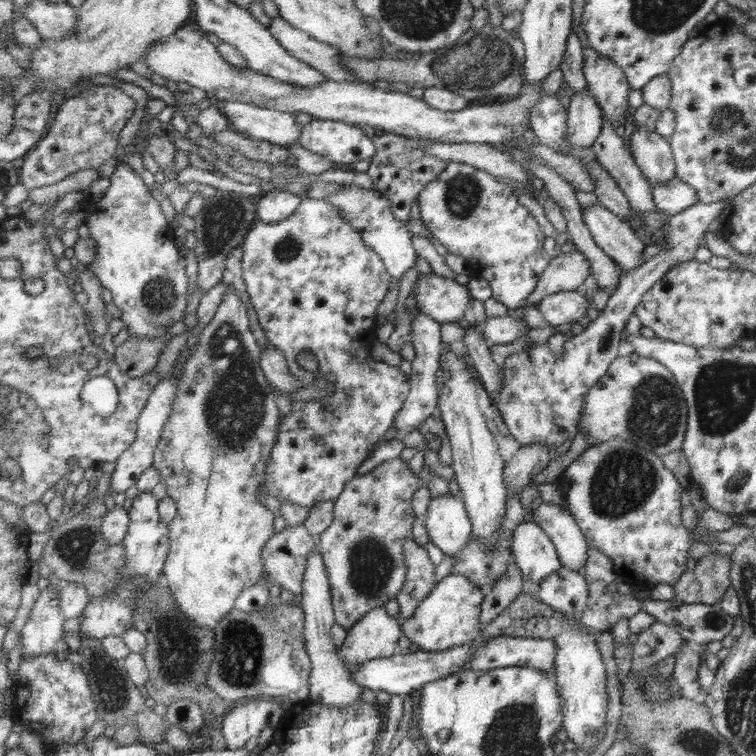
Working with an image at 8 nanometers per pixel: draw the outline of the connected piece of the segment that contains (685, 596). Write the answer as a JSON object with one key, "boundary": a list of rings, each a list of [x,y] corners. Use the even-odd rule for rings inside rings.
{"boundary":[[[718,552],[704,554],[692,570],[687,570],[672,584],[674,598],[687,604],[717,603],[723,591],[730,586],[729,555]]]}

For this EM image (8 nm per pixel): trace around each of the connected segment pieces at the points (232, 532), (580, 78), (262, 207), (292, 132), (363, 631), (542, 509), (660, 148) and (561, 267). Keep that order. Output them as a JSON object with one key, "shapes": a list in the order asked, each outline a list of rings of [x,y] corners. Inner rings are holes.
{"shapes":[[[[231,288],[219,305],[218,312],[214,319],[201,332],[198,342],[192,349],[192,354],[189,356],[174,398],[173,412],[170,414],[169,420],[165,425],[162,438],[159,441],[158,447],[154,454],[154,467],[160,473],[160,481],[166,485],[167,495],[175,500],[178,512],[175,519],[168,524],[170,529],[171,550],[165,564],[165,586],[168,591],[176,598],[184,615],[191,620],[191,624],[195,624],[197,628],[203,630],[217,629],[220,621],[224,620],[228,614],[235,609],[235,602],[239,598],[239,594],[248,586],[255,586],[259,579],[264,576],[264,548],[268,544],[268,540],[275,536],[275,519],[278,517],[276,512],[267,510],[258,496],[262,499],[269,495],[265,489],[265,482],[268,479],[268,462],[272,458],[272,448],[276,446],[277,439],[280,434],[281,412],[279,406],[275,402],[271,383],[265,376],[264,369],[259,366],[263,348],[257,343],[257,338],[249,326],[249,316],[247,316],[247,306],[243,304],[243,300],[239,298],[237,290]]],[[[572,33],[565,48],[565,56],[559,64],[559,69],[565,75],[566,91],[570,95],[587,90],[587,79],[585,79],[585,52],[581,38]]],[[[273,188],[257,204],[258,218],[265,222],[282,221],[291,216],[301,203],[302,198],[296,195],[291,202],[287,202],[285,191]]],[[[223,101],[218,103],[221,106],[222,113],[229,117],[231,128],[244,136],[279,144],[281,147],[295,146],[295,144],[301,142],[303,125],[297,122],[295,113],[255,106],[243,101]]],[[[377,607],[349,629],[340,654],[349,668],[373,659],[387,658],[399,652],[397,644],[403,636],[404,631],[396,618],[387,614],[384,607]]],[[[543,502],[535,514],[535,523],[552,537],[564,567],[576,571],[586,568],[590,545],[569,510]]],[[[640,123],[629,136],[629,151],[639,172],[650,186],[660,185],[675,178],[674,160],[667,140]]],[[[578,248],[573,249],[570,253],[559,254],[552,263],[548,264],[545,272],[541,276],[541,282],[537,284],[537,292],[533,292],[533,296],[528,297],[528,304],[537,307],[537,305],[547,295],[562,291],[577,291],[583,288],[583,282],[592,274],[592,264]]]]}

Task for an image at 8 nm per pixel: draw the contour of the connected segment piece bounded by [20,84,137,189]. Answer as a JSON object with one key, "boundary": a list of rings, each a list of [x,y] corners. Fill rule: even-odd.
{"boundary":[[[91,84],[59,107],[48,133],[32,149],[20,168],[20,182],[27,188],[57,184],[74,172],[98,169],[115,158],[121,130],[133,116],[137,104],[121,88]]]}

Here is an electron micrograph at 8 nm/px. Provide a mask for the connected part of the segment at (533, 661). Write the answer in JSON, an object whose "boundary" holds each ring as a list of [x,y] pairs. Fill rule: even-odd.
{"boundary":[[[497,636],[485,647],[479,647],[463,669],[489,669],[530,666],[556,676],[558,646],[554,639]]]}

